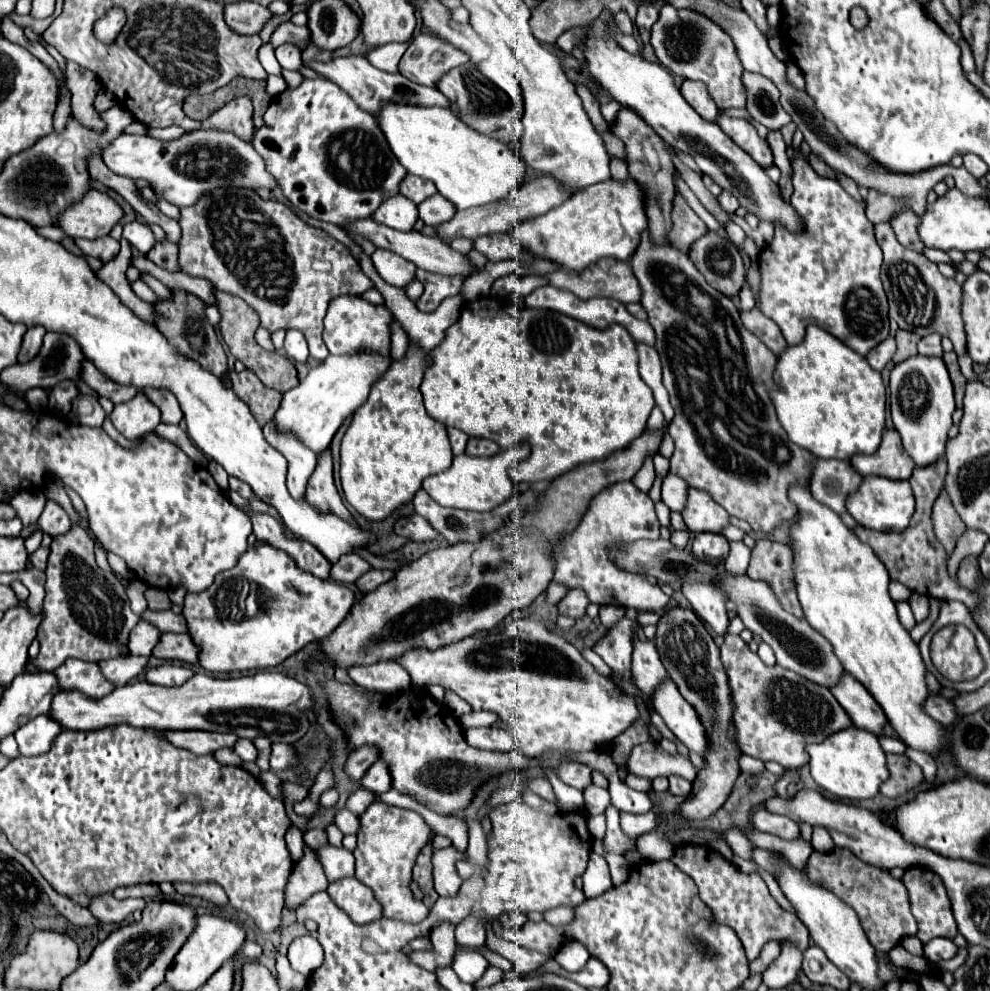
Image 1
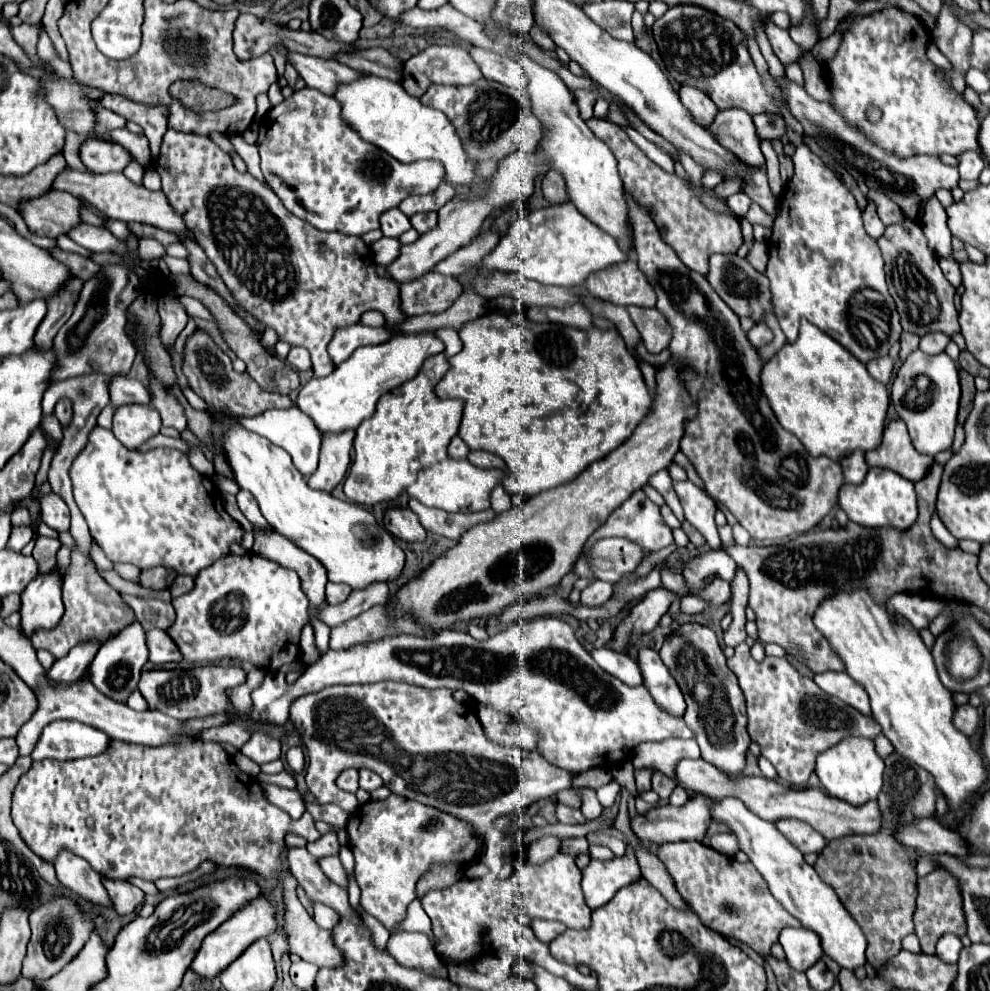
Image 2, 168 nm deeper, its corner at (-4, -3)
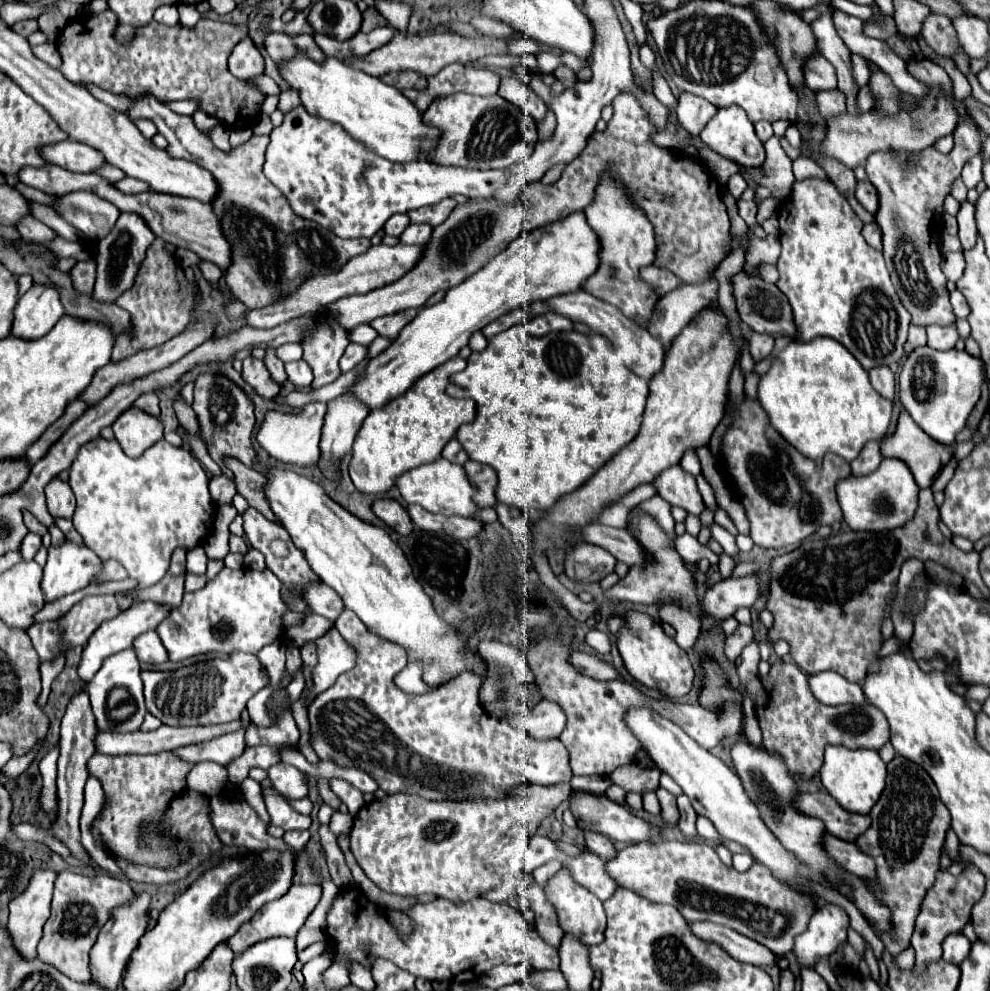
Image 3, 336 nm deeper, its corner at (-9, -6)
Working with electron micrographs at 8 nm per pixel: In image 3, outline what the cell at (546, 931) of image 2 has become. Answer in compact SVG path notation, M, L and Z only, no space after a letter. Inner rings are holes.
M534 882L527 889L530 897L530 903L532 903L532 909L534 909L534 915L536 915L536 931L540 933L540 937L552 945L552 947L558 947L562 943L562 937L564 937L564 931L560 929L558 925L558 919L556 919L556 911L550 903L546 903L544 895L540 893L542 889Z

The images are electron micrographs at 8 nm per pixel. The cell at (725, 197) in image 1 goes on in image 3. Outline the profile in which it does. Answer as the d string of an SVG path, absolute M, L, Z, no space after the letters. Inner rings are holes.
M738 199L738 213L740 217L746 221L748 227L754 227L756 225L756 203L754 201L744 201L744 199Z

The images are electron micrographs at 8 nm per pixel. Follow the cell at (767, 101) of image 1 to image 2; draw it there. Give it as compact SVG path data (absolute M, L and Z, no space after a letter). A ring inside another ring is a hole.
M753 116L759 138L781 138L785 136L785 120L779 116Z

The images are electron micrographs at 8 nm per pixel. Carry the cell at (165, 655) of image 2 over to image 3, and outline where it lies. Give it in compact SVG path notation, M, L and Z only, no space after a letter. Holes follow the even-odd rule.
M156 631L142 633L134 641L134 647L136 647L136 655L142 663L160 665L160 663L168 661L168 651L164 651L164 645L160 643L160 637L156 635Z

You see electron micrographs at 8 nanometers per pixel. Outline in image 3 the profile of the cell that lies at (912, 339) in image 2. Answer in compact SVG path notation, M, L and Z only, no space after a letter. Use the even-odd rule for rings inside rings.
M910 325L908 341L904 343L906 355L912 353L912 351L914 351L916 347L920 347L920 345L926 345L926 331L924 331L924 327L914 327L914 325Z

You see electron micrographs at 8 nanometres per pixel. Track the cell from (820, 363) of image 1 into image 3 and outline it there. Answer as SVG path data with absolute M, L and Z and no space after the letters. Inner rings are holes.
M828 337L812 339L810 343L790 343L786 349L782 349L768 373L764 373L760 379L758 401L768 413L772 427L800 453L814 459L818 467L826 453L840 455L846 461L856 459L856 455L868 441L882 439L886 435L892 417L892 401L884 399L878 391L874 391L868 381L866 369L856 363L856 359L848 353L846 347Z

